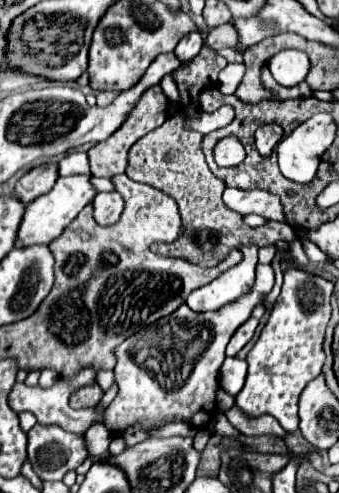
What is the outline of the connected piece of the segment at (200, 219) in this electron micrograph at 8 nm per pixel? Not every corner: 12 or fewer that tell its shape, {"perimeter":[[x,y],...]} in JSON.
{"perimeter":[[183,110],[129,150],[127,176],[171,196],[183,222],[153,252],[209,268],[241,244],[293,242],[243,222]]}

